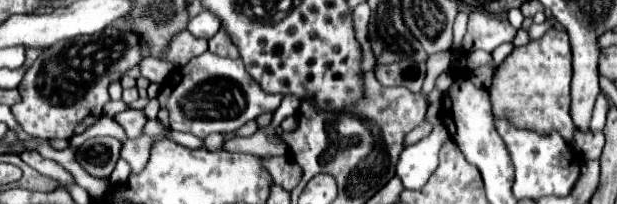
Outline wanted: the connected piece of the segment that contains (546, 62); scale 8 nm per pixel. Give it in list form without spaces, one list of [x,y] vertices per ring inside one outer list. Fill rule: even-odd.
[[[549,29],[541,39],[525,47],[515,47],[493,73],[489,99],[493,117],[509,119],[515,127],[525,127],[537,133],[561,133],[573,145],[575,125],[569,115],[569,85],[571,85],[571,45],[565,31]]]

